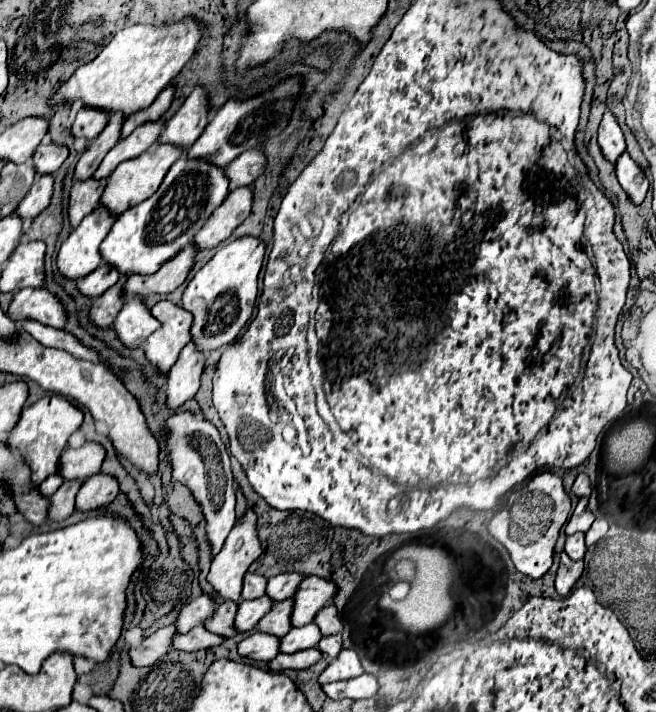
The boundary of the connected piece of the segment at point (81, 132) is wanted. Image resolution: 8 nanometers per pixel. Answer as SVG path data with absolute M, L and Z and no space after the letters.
M80 108L76 114L76 120L72 124L72 134L78 136L86 136L88 140L94 140L104 126L108 124L108 116L104 116L102 112L86 112L88 108Z

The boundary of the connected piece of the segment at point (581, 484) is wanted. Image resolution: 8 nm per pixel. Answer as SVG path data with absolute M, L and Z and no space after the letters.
M578 474L576 482L574 482L574 486L572 486L572 492L574 492L578 498L590 494L590 480L588 480L586 474Z

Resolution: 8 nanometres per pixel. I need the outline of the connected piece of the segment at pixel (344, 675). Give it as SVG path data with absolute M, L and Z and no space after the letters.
M342 650L340 656L320 674L320 684L338 682L338 680L350 680L352 676L360 676L362 664L354 650Z

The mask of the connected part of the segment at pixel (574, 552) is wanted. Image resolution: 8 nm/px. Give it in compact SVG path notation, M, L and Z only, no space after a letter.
M576 532L572 536L566 538L566 554L570 556L570 560L582 560L586 546L584 546L584 532Z

